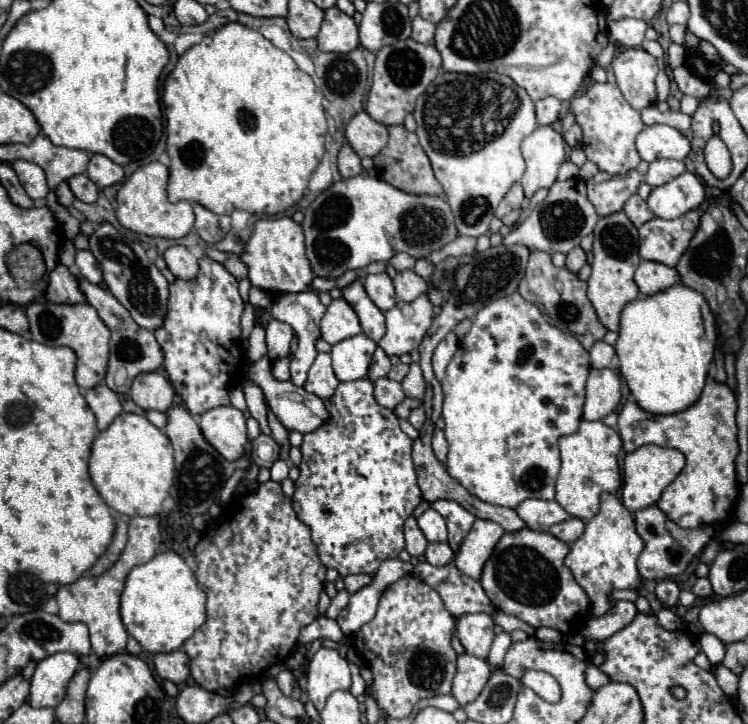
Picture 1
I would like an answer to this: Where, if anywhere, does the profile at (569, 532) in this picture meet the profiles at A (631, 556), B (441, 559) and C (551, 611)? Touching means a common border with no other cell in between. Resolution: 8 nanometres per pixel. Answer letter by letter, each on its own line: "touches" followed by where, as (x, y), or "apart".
A: touches (581, 535)
B: apart
C: touches (558, 538)

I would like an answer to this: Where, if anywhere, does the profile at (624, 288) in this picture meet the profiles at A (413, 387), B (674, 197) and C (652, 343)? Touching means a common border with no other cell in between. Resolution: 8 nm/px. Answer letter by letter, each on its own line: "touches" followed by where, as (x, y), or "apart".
A: apart
B: apart
C: touches (622, 310)

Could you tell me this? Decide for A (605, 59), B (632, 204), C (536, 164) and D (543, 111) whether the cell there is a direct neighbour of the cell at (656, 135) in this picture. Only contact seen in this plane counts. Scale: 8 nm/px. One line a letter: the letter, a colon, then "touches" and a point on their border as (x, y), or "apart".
A: apart
B: apart
C: apart
D: apart

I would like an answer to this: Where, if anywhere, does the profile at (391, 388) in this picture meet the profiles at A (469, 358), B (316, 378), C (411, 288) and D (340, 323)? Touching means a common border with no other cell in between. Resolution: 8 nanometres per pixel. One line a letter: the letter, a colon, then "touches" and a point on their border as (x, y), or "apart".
A: apart
B: apart
C: apart
D: apart

